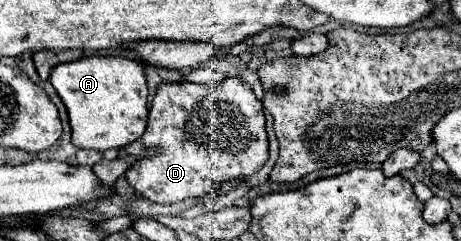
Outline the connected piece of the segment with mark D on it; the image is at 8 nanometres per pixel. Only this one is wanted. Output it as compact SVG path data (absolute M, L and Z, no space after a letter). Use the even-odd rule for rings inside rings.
M227 76L225 80L217 84L161 84L153 106L149 112L149 126L141 140L129 144L125 148L127 154L141 154L147 148L159 148L157 156L139 160L133 164L125 176L129 184L147 200L159 202L159 204L173 204L187 198L199 198L217 194L223 182L233 180L235 176L249 176L257 172L269 158L269 144L267 144L267 132L265 132L265 116L263 106L241 78Z

